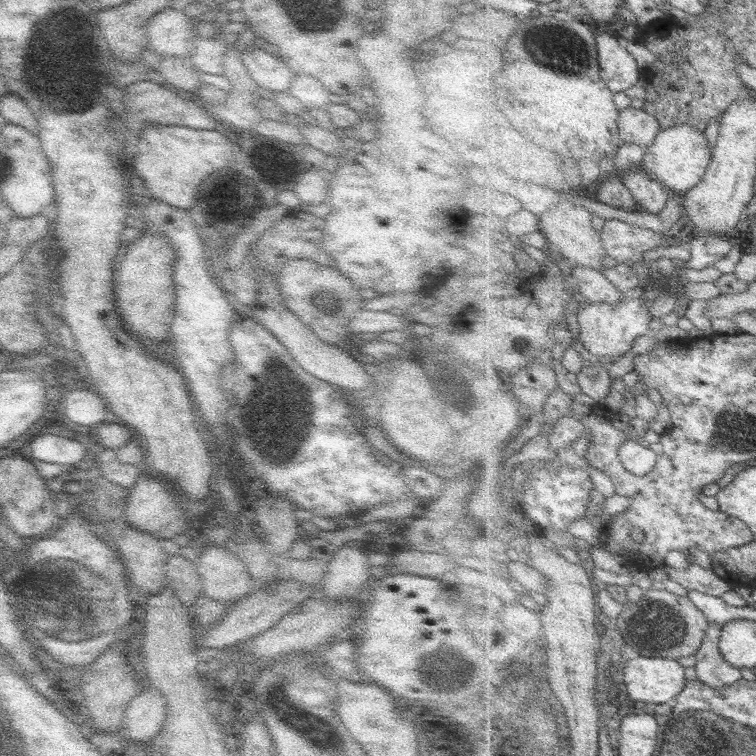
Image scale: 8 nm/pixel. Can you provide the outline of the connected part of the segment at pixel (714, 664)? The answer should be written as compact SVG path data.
M710 623L705 644L695 654L697 657L695 670L702 682L721 689L740 682L744 676L742 676L742 670L730 663L721 651L723 626L718 623Z

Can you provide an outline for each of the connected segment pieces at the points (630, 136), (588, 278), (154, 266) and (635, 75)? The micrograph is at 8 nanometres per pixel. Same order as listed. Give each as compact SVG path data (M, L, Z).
M628 107L621 111L621 138L624 142L649 148L658 139L663 126L657 116L650 114L647 107Z
M575 266L574 274L578 280L581 294L591 301L598 300L606 304L621 304L625 294L600 270L586 266Z
M144 230L144 236L135 239L132 246L128 246L128 254L124 260L121 259L121 267L114 279L115 293L117 300L117 308L120 312L119 316L129 330L134 330L134 334L141 341L150 338L153 342L162 342L164 338L168 338L170 342L170 326L172 326L172 318L174 318L174 310L176 310L176 295L174 284L174 267L177 254L172 246L170 237L166 233L150 232Z
M612 30L597 36L602 76L616 92L626 92L638 85L642 76L637 59L627 50L626 43Z

